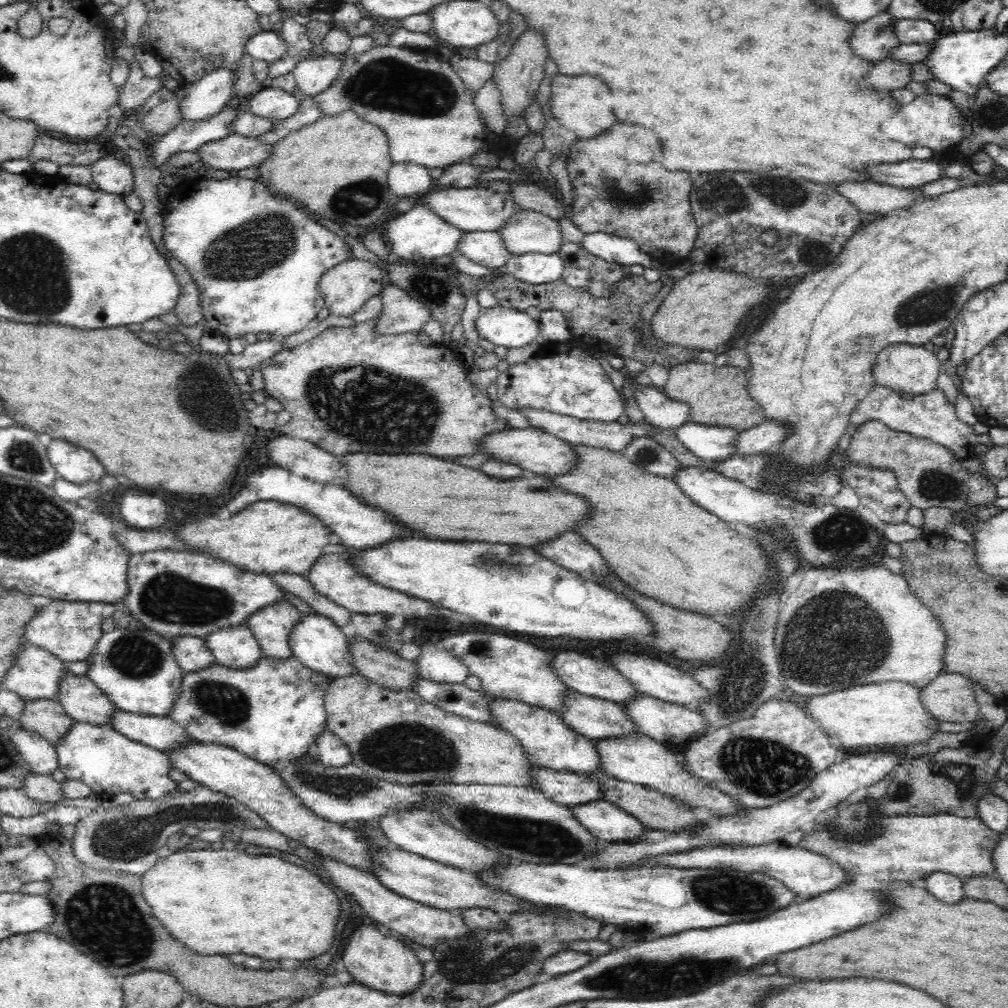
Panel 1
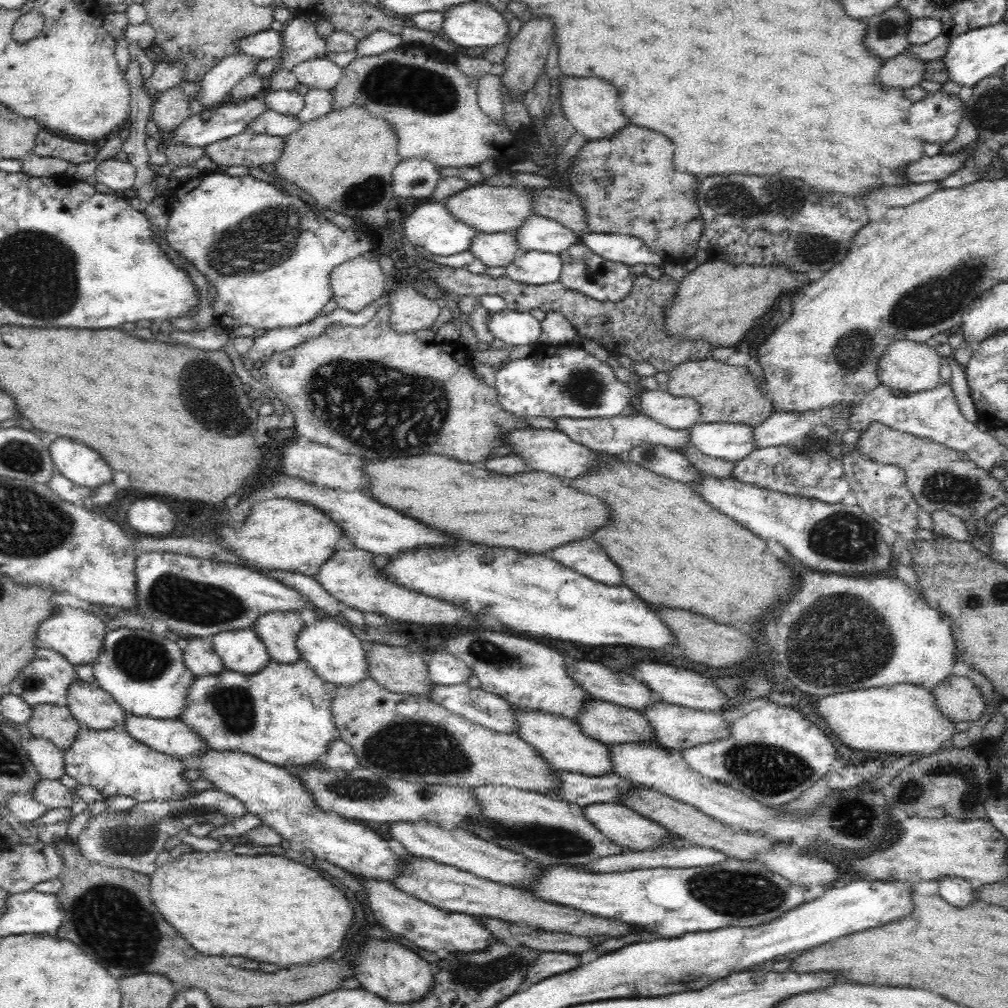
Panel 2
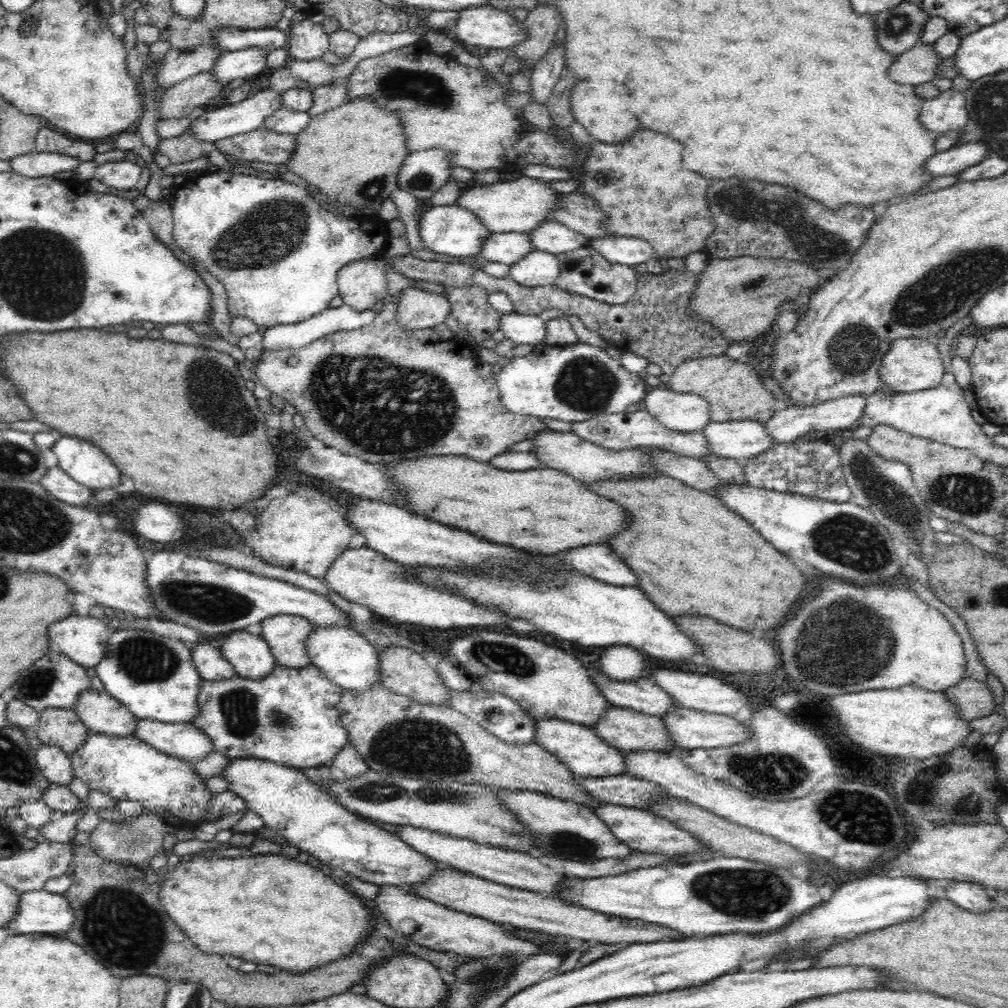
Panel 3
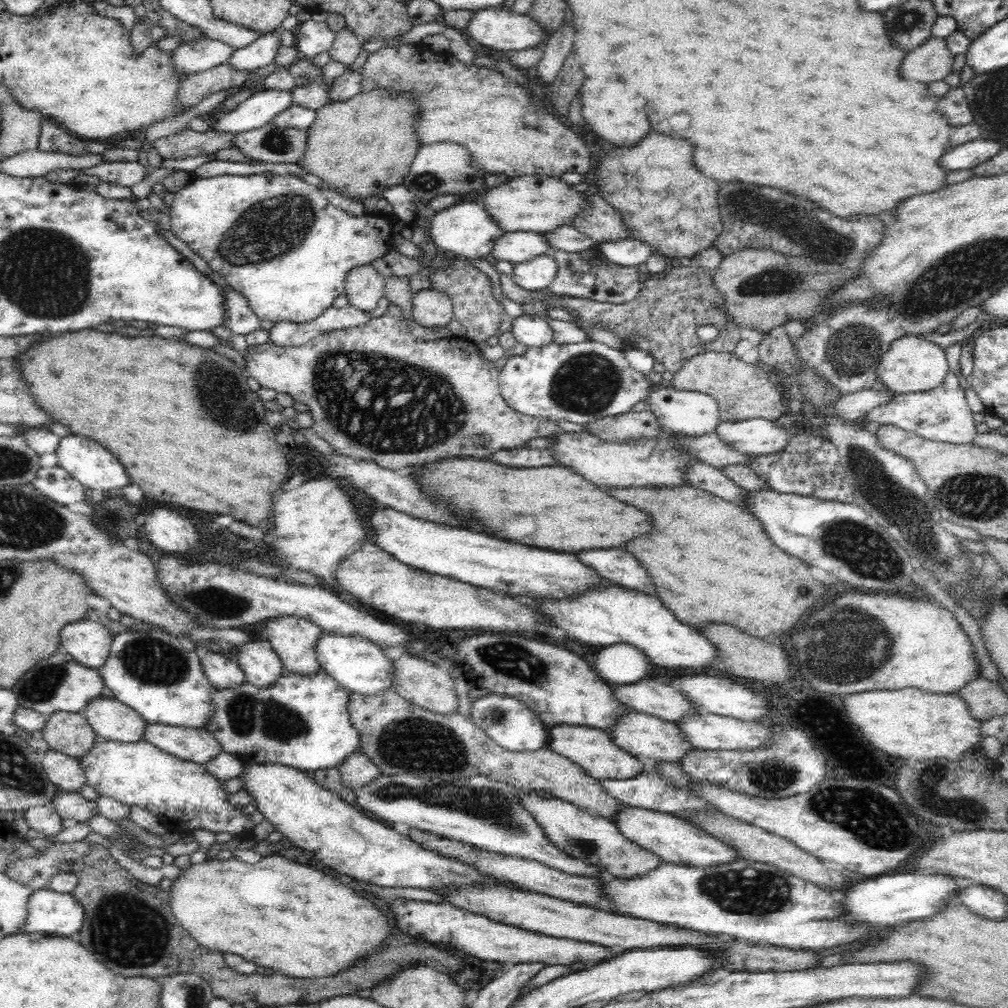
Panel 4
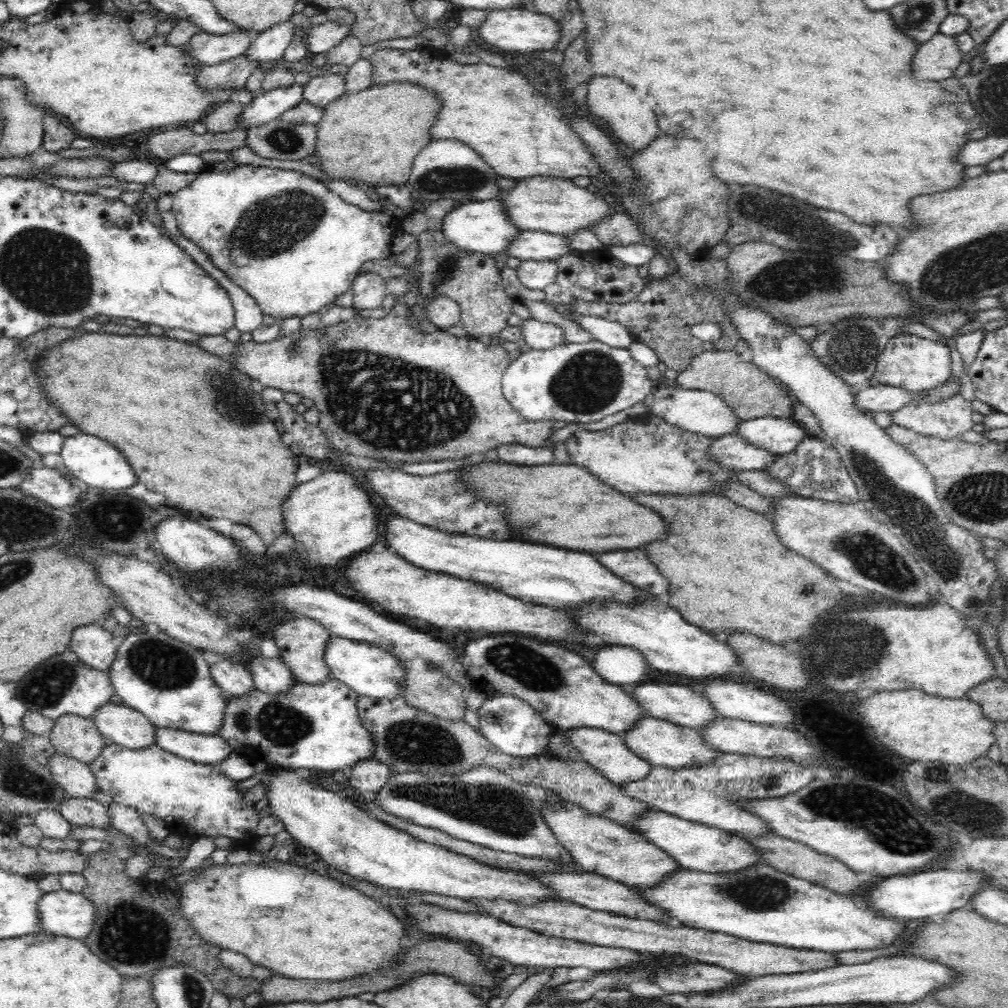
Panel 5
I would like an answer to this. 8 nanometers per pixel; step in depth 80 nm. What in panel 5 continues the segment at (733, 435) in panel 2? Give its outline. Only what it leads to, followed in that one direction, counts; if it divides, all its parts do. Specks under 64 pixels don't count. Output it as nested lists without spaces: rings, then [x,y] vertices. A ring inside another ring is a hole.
[[[760,417],[739,421],[731,434],[738,435],[756,448],[773,455],[788,454],[807,432],[791,418]]]

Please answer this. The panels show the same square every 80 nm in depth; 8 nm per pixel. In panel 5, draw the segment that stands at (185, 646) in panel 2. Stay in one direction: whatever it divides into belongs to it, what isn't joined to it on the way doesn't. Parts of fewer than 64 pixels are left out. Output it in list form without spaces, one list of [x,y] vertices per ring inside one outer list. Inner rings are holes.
[[[217,660],[209,664],[210,676],[216,681],[218,687],[221,688],[222,694],[228,696],[240,696],[240,694],[248,694],[254,689],[252,683],[252,675],[247,668],[237,661]]]

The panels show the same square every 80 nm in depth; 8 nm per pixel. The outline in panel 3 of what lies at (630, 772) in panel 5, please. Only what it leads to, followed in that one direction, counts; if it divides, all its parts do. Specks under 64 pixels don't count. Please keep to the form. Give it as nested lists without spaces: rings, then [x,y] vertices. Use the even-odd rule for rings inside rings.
[[[534,719],[534,743],[552,753],[562,765],[577,776],[602,778],[625,772],[625,760],[621,751],[600,739],[594,728],[559,719]]]

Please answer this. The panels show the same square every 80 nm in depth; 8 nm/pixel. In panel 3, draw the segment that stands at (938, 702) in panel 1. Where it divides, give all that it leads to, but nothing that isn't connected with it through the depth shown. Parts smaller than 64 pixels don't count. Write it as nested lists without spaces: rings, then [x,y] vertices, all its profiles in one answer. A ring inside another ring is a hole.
[[[968,678],[942,690],[958,709],[962,720],[972,721],[989,716],[994,708],[992,692],[984,682]]]

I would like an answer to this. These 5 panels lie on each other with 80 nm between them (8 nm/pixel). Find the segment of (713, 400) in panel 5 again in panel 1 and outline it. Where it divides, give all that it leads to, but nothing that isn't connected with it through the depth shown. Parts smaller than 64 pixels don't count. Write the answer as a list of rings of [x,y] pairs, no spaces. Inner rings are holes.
[[[632,381],[630,388],[636,405],[650,425],[672,430],[688,422],[689,408],[684,401],[670,399],[654,386],[642,386]]]

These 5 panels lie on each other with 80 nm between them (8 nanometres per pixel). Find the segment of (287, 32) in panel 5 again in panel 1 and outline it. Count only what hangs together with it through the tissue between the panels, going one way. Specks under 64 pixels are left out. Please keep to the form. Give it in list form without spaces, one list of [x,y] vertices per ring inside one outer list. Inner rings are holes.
[[[218,69],[184,87],[186,95],[177,98],[181,122],[196,124],[220,114],[232,99],[235,78],[230,69]]]

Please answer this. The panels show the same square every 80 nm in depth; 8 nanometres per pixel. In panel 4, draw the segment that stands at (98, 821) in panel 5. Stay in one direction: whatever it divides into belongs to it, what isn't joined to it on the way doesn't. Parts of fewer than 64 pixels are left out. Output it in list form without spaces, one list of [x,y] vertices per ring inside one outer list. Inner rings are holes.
[[[59,789],[52,796],[49,804],[54,807],[61,818],[74,818],[78,822],[86,822],[86,820],[90,820],[92,816],[98,814],[96,803],[88,801],[77,792],[64,792]]]

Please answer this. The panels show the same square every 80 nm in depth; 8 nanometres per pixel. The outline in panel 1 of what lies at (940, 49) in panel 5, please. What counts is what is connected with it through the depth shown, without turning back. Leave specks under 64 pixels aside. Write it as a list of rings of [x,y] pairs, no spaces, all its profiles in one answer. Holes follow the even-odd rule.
[[[886,57],[873,62],[870,71],[865,73],[865,80],[870,80],[870,85],[878,91],[894,92],[910,82],[910,65]]]

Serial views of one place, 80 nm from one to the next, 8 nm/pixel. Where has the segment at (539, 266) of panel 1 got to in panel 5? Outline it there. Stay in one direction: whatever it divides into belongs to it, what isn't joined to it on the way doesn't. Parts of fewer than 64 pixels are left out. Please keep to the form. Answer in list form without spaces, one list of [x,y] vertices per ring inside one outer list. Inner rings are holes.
[[[527,260],[515,268],[520,282],[530,290],[544,290],[554,282],[557,262],[554,260]]]

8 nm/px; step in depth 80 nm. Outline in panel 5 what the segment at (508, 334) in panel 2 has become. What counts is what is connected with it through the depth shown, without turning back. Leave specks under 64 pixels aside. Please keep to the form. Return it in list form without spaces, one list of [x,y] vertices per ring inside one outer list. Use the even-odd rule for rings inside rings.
[[[532,317],[524,320],[518,325],[521,340],[525,346],[536,350],[548,350],[564,342],[562,337],[562,328],[558,325],[542,322]]]

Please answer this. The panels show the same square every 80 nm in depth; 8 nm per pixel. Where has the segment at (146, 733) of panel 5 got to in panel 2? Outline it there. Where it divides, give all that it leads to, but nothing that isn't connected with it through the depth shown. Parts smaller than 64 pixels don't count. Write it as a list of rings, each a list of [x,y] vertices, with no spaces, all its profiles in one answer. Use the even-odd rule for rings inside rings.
[[[77,678],[69,687],[68,698],[63,701],[80,728],[124,729],[126,714],[112,695],[101,689],[96,682]]]

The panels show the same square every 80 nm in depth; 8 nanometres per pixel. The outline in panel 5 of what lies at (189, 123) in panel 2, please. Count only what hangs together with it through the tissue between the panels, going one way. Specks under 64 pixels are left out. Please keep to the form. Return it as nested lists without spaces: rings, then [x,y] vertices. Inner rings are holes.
[[[297,83],[285,89],[260,91],[249,104],[242,106],[237,122],[246,130],[269,124],[302,102],[302,92],[302,86]]]

